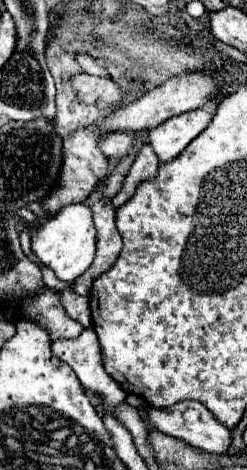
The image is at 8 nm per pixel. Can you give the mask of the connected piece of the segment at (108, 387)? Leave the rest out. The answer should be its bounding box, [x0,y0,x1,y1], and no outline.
[52,329,126,407]

